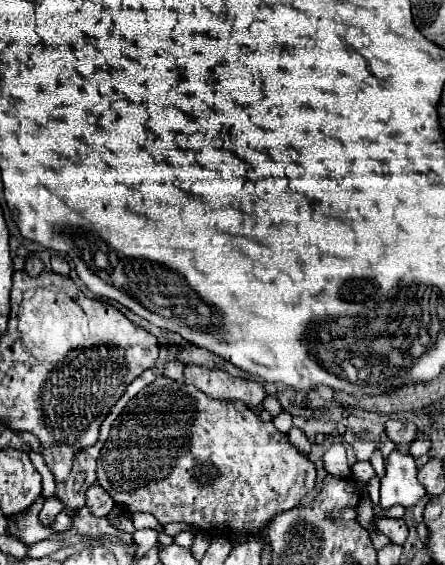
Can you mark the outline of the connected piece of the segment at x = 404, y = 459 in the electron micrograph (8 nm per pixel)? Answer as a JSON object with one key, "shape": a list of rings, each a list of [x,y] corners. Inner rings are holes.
{"shape":[[[394,449],[386,459],[386,473],[382,477],[380,507],[388,509],[392,505],[414,507],[426,495],[424,485],[416,479],[416,459],[408,451]]]}

